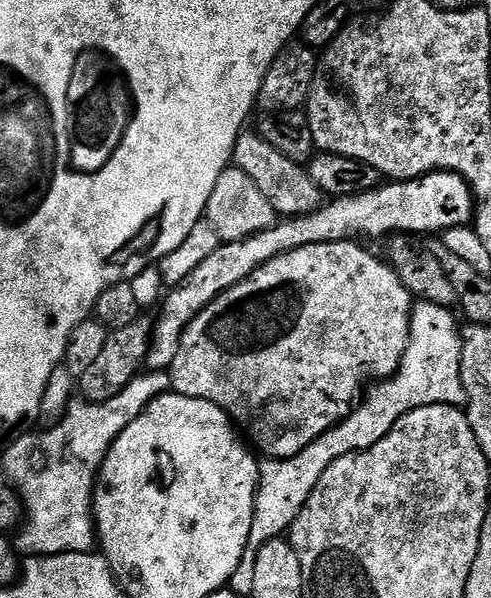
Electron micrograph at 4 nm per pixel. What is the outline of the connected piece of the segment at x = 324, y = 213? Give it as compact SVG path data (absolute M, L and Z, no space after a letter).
M430 171L416 179L387 181L368 192L332 198L308 215L283 217L274 226L257 232L247 239L232 243L220 242L214 253L205 257L185 281L181 281L166 293L167 300L159 313L159 323L154 324L151 348L145 364L147 371L167 371L181 349L183 330L220 295L233 285L245 281L261 265L273 261L293 249L305 249L305 245L325 245L348 241L367 241L390 237L396 233L410 233L416 237L438 236L449 229L472 226L475 217L475 194L471 186L456 171Z

